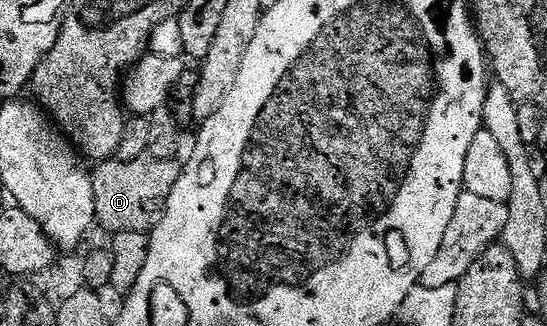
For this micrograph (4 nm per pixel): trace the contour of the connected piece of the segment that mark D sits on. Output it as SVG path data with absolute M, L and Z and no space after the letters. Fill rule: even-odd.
M150 155L132 161L112 159L98 162L91 173L96 222L100 226L103 224L111 235L121 231L150 234L163 217L159 207L167 207L161 203L167 203L180 172L178 160L162 161ZM141 191L145 191L147 197L141 197Z

